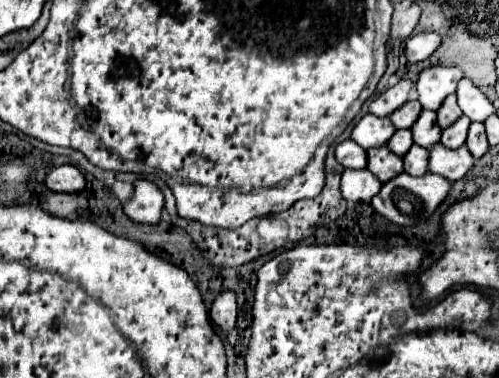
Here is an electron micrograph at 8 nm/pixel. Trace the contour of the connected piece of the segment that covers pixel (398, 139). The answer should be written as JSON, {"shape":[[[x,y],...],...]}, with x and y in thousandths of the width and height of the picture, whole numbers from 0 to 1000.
{"shape":[[[798,341],[786,362],[782,362],[782,378],[774,384],[790,410],[810,410],[822,389],[826,389],[826,352],[814,347],[814,341]]]}

